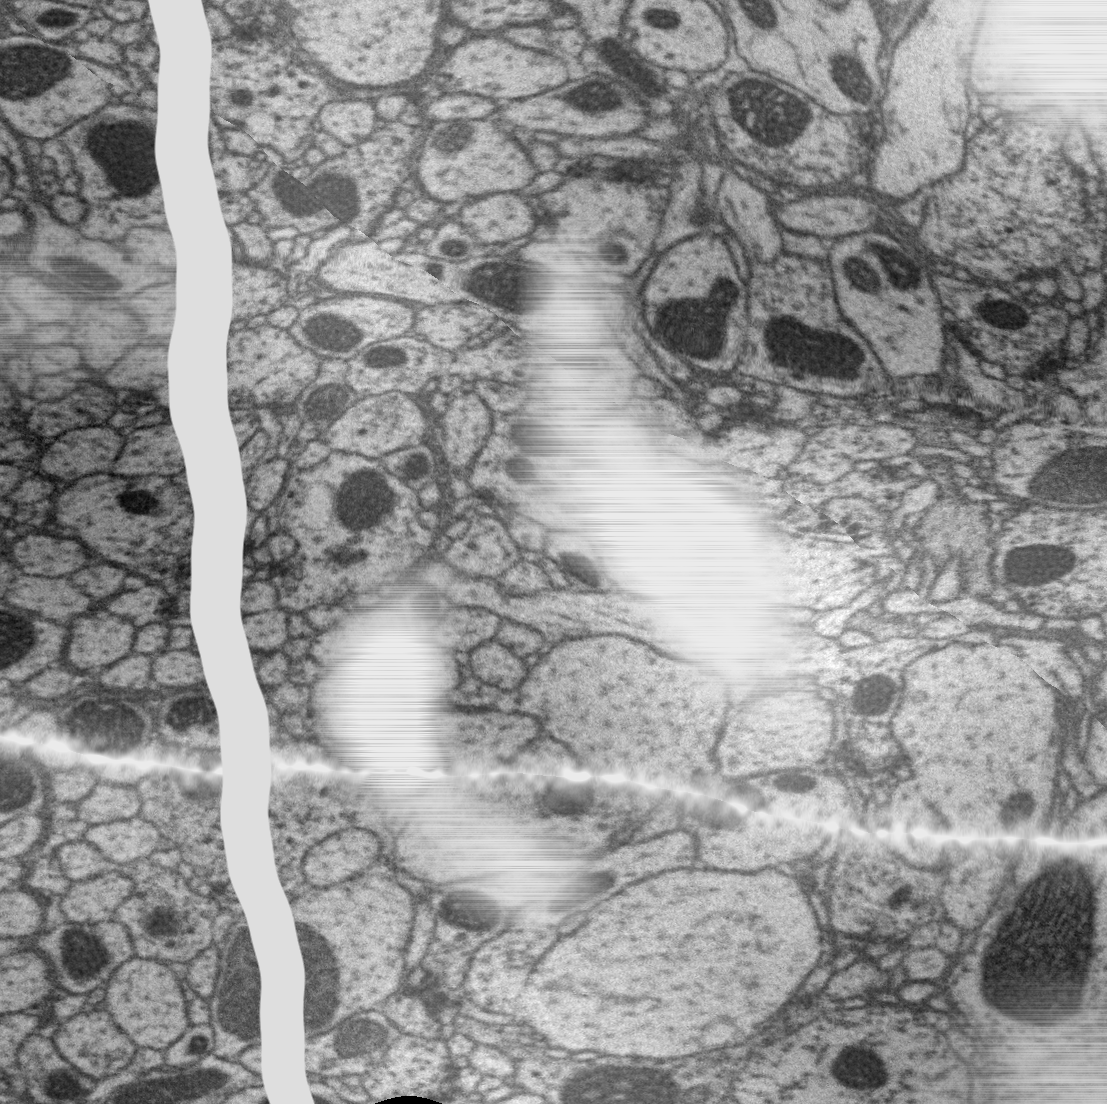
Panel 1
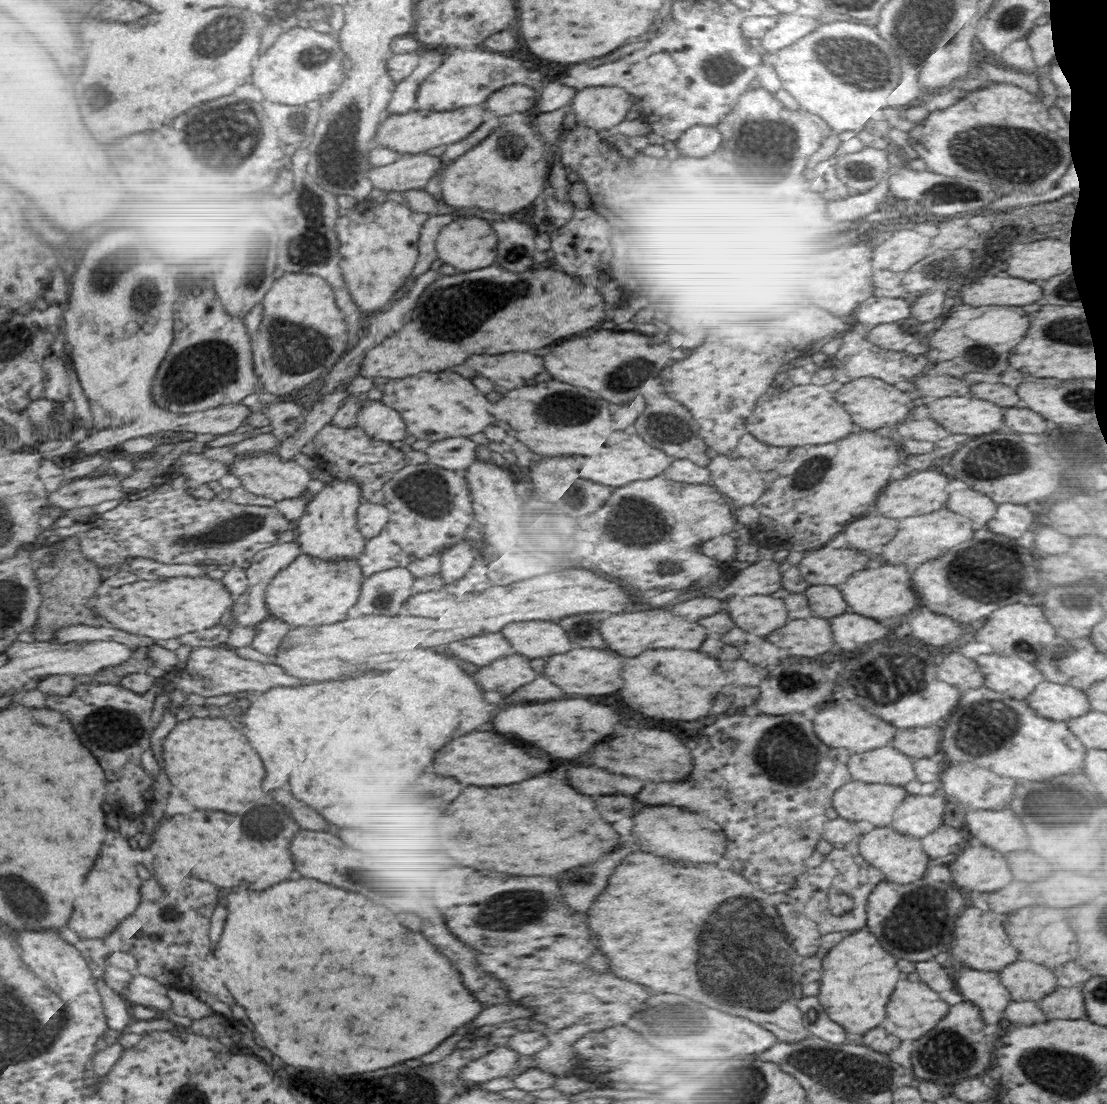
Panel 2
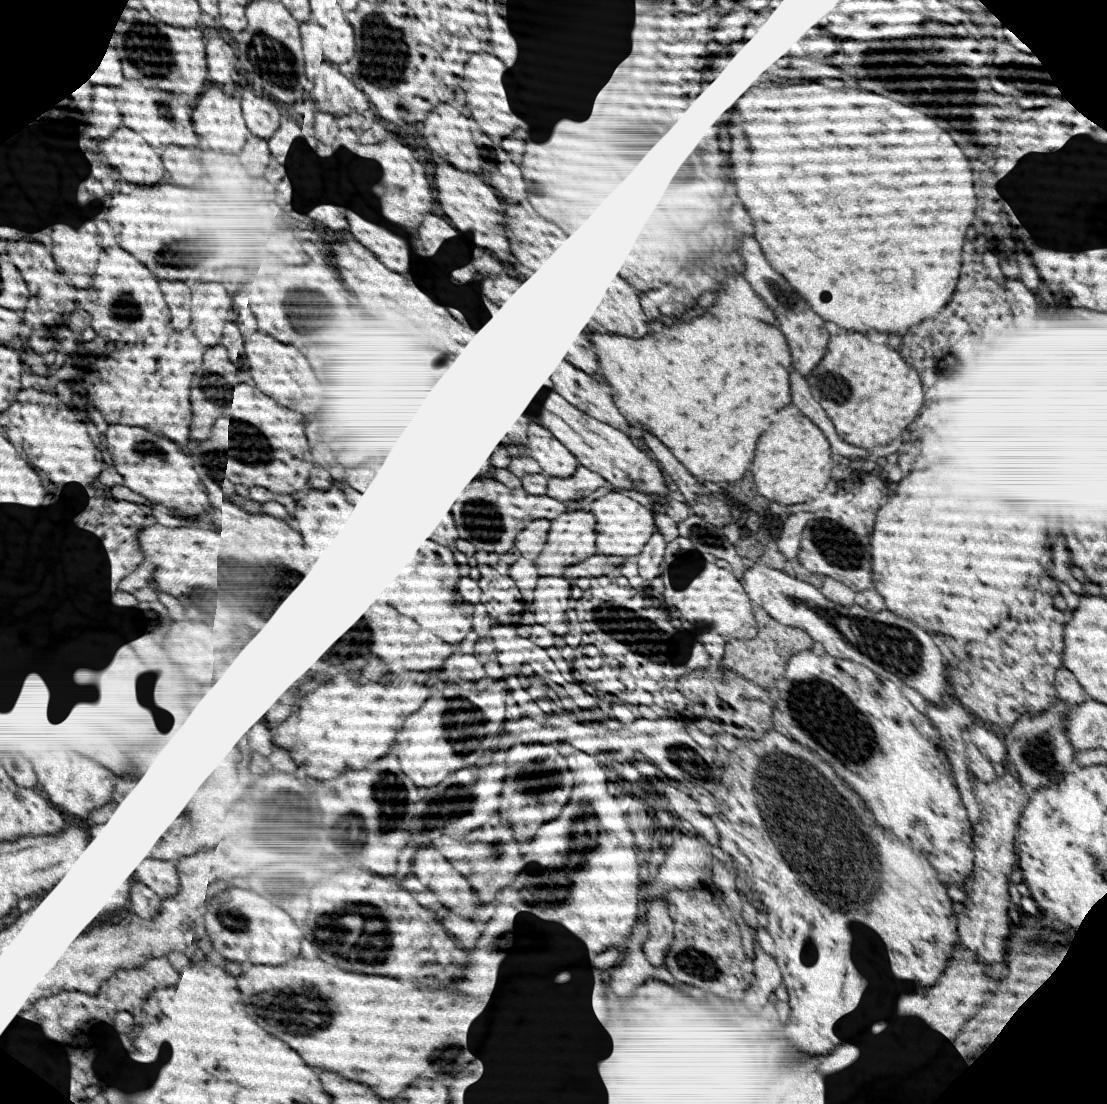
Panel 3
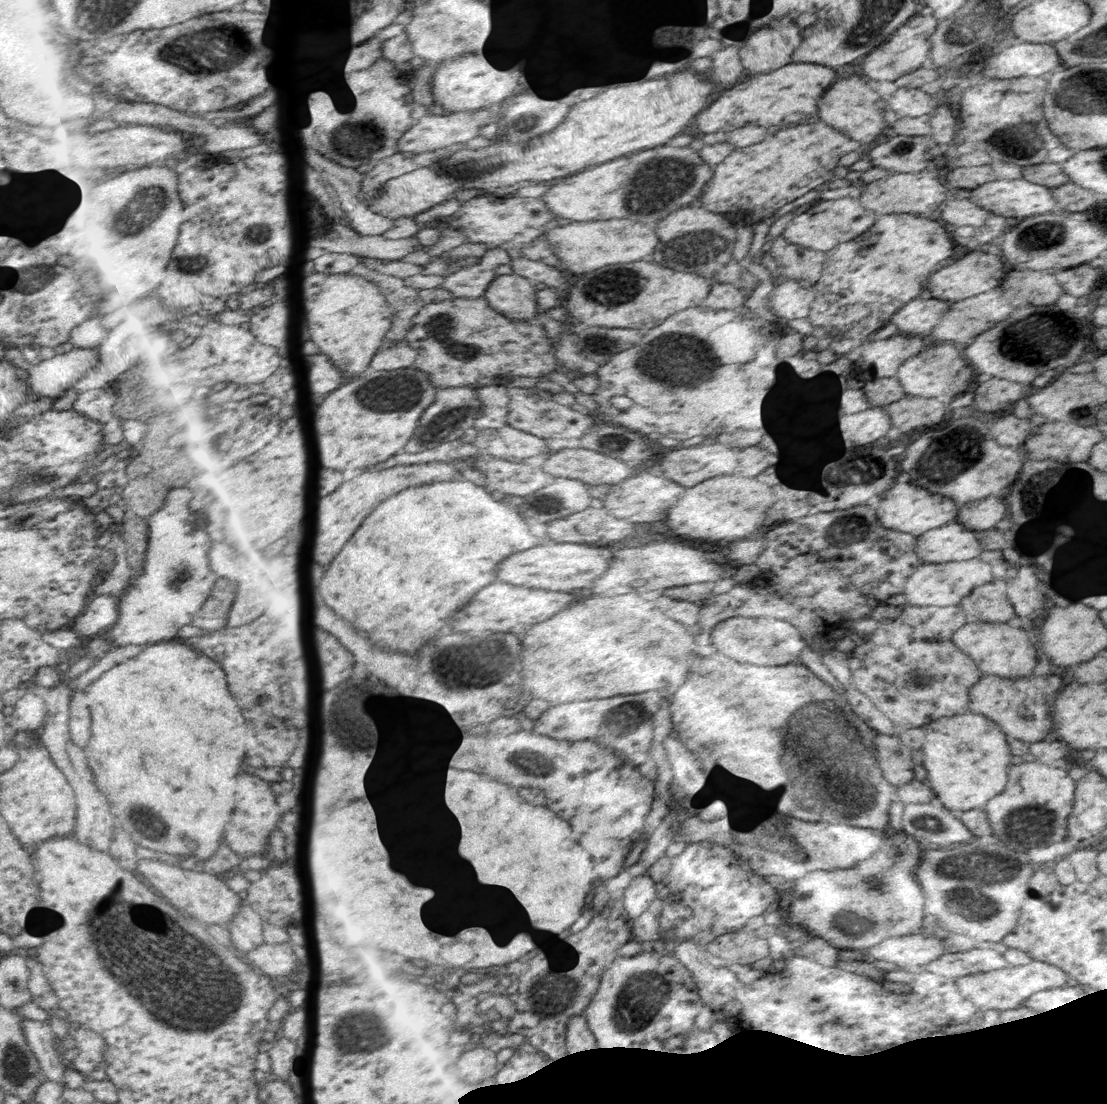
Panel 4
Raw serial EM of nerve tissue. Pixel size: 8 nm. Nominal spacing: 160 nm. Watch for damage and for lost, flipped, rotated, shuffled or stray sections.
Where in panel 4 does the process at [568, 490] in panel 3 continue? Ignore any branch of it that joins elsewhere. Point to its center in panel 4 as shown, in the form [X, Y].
[458, 406]

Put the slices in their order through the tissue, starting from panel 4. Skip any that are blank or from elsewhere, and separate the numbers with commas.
4, 1, 2, 3

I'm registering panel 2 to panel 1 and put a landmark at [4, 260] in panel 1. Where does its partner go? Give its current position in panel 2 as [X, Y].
[932, 218]

